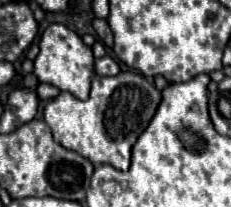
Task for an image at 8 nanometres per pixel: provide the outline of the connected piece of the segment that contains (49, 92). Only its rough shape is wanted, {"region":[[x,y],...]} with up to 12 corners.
{"region":[[38,84],[32,88],[36,98],[50,100],[58,94],[50,84]]}

